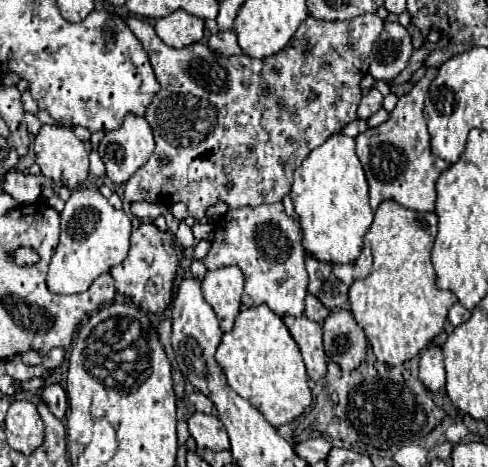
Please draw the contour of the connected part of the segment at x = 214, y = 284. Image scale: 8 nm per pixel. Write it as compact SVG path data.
M221 267L207 271L203 279L203 297L213 307L221 329L231 331L241 305L243 273L239 267Z

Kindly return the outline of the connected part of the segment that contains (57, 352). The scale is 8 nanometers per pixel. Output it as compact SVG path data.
M53 348L46 356L43 357L42 365L45 369L56 369L63 363L64 358L64 349Z

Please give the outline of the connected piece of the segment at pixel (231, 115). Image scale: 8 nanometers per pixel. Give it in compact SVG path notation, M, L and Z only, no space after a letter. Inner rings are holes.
M375 13L361 15L361 17L353 19L351 23L349 21L319 21L319 19L309 17L309 19L305 19L299 25L299 29L295 31L293 39L289 41L289 45L285 49L281 49L279 53L275 53L271 57L265 57L265 59L251 59L247 55L235 55L235 57L217 55L205 43L187 45L185 49L169 49L169 45L165 45L157 37L153 25L147 23L145 19L125 17L125 23L137 35L137 39L143 43L145 51L149 53L149 59L151 59L151 65L153 65L153 71L155 71L155 77L161 83L161 91L155 95L155 99L151 101L151 105L147 107L147 113L145 113L145 119L151 125L153 135L155 135L155 151L153 151L153 157L149 157L149 161L141 169L137 169L137 173L133 173L133 177L125 183L125 199L129 203L135 203L135 201L151 201L151 203L161 203L165 207L181 201L181 203L185 203L189 207L189 215L195 221L203 219L205 209L209 205L217 203L217 201L225 201L231 209L237 209L237 207L243 207L243 205L257 207L257 205L263 205L263 203L281 201L291 191L293 173L301 165L301 161L317 145L325 143L333 133L337 133L347 123L351 123L351 121L357 119L357 107L359 107L359 101L361 101L361 87L359 87L359 83L361 83L363 75L369 69L369 65L367 65L369 51L373 49L373 43L377 41L377 37L381 35L381 29L383 29L383 21Z

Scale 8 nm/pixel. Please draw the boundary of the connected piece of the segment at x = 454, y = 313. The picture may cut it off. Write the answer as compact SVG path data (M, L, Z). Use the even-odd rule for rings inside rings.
M455 303L455 305L449 309L449 323L451 323L453 327L465 323L469 317L471 317L471 313L469 313L461 303Z

